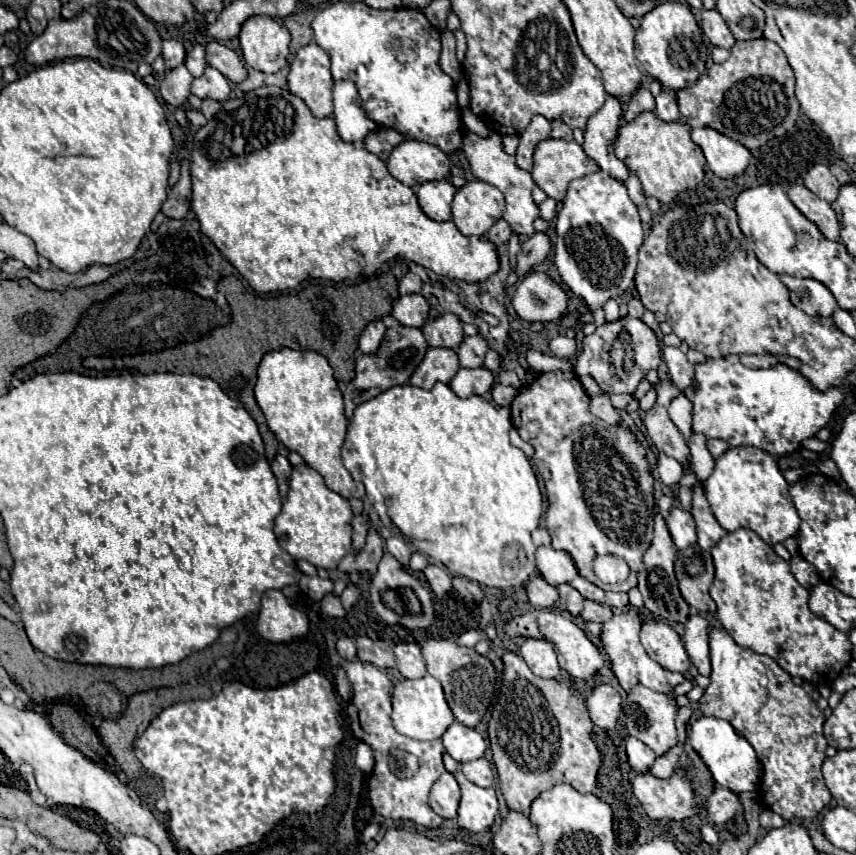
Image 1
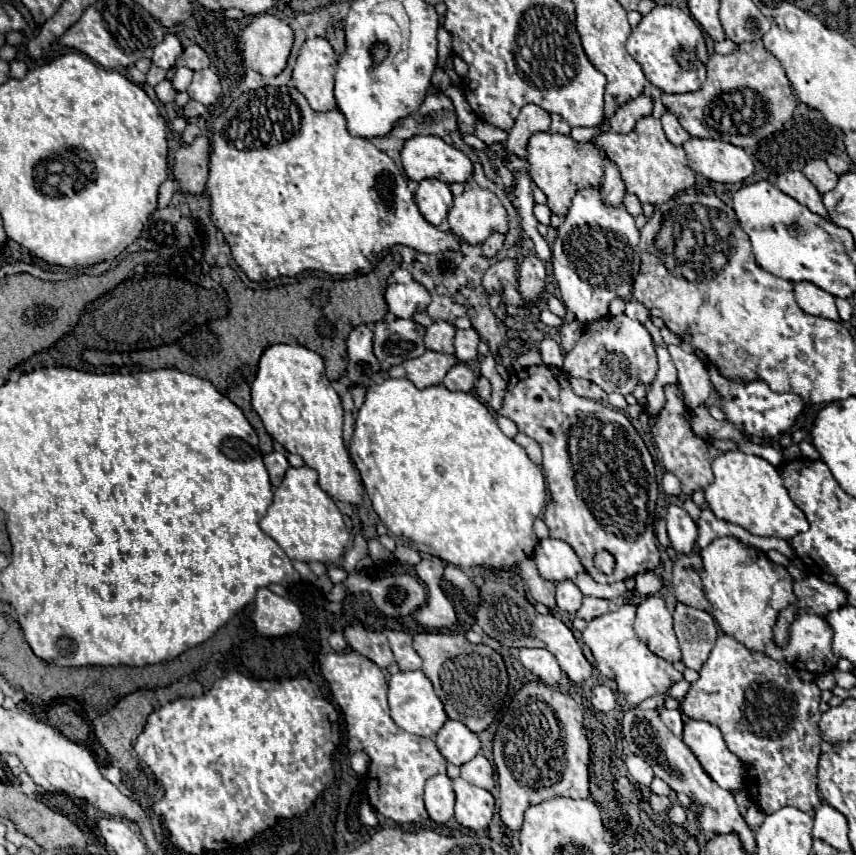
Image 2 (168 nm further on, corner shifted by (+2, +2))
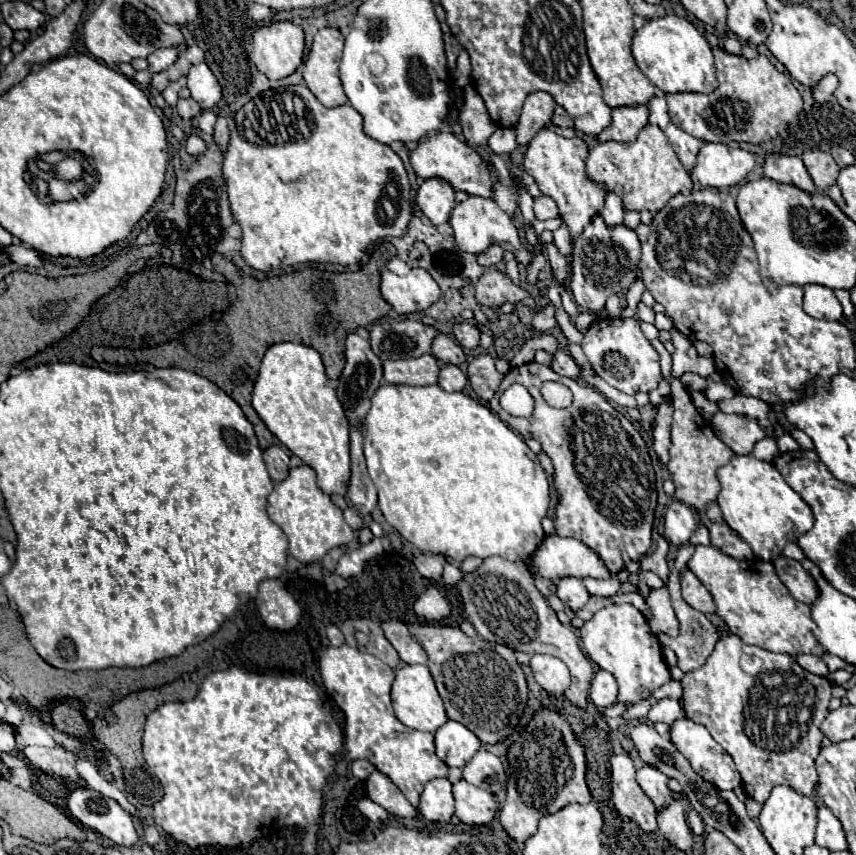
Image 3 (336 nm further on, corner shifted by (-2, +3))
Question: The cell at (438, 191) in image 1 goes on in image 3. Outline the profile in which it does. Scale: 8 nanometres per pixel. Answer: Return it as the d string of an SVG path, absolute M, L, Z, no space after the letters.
M426 179L418 189L416 203L420 211L430 219L430 223L438 227L440 223L446 223L450 219L450 213L456 205L454 189L444 179Z

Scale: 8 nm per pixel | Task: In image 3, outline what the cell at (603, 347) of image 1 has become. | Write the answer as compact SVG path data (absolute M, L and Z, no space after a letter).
M598 317L584 333L584 339L580 345L596 375L622 393L628 393L628 395L636 395L638 391L646 393L656 389L656 385L662 381L658 353L652 347L652 343L644 337L636 319Z

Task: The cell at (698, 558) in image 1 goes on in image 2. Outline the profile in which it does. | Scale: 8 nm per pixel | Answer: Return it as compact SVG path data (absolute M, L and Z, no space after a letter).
M694 550L692 554L684 554L674 562L674 572L672 572L674 596L678 602L686 606L692 606L704 612L712 612L712 606L704 596L702 582L698 576L700 568L702 568L702 558L698 550Z

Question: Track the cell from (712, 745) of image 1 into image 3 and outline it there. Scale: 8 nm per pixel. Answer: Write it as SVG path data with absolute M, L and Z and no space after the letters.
M682 717L682 719L676 719L676 721L672 723L670 733L672 733L672 741L674 741L674 745L678 747L678 751L684 753L684 757L690 761L690 765L694 767L694 771L696 771L702 779L710 781L710 783L716 785L718 789L736 789L736 787L742 785L742 777L740 777L740 773L738 773L732 757L712 739L710 731L708 731L704 725L698 725L698 723Z

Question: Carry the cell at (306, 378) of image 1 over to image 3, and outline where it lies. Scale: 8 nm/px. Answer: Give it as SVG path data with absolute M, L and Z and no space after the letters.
M276 343L272 345L262 359L260 375L254 383L252 391L252 407L266 423L266 427L294 453L298 455L304 465L312 467L318 475L318 487L332 495L346 495L350 483L350 453L348 453L348 419L344 409L336 397L336 391L330 385L330 379L324 373L322 357L316 349L306 347L302 343Z

